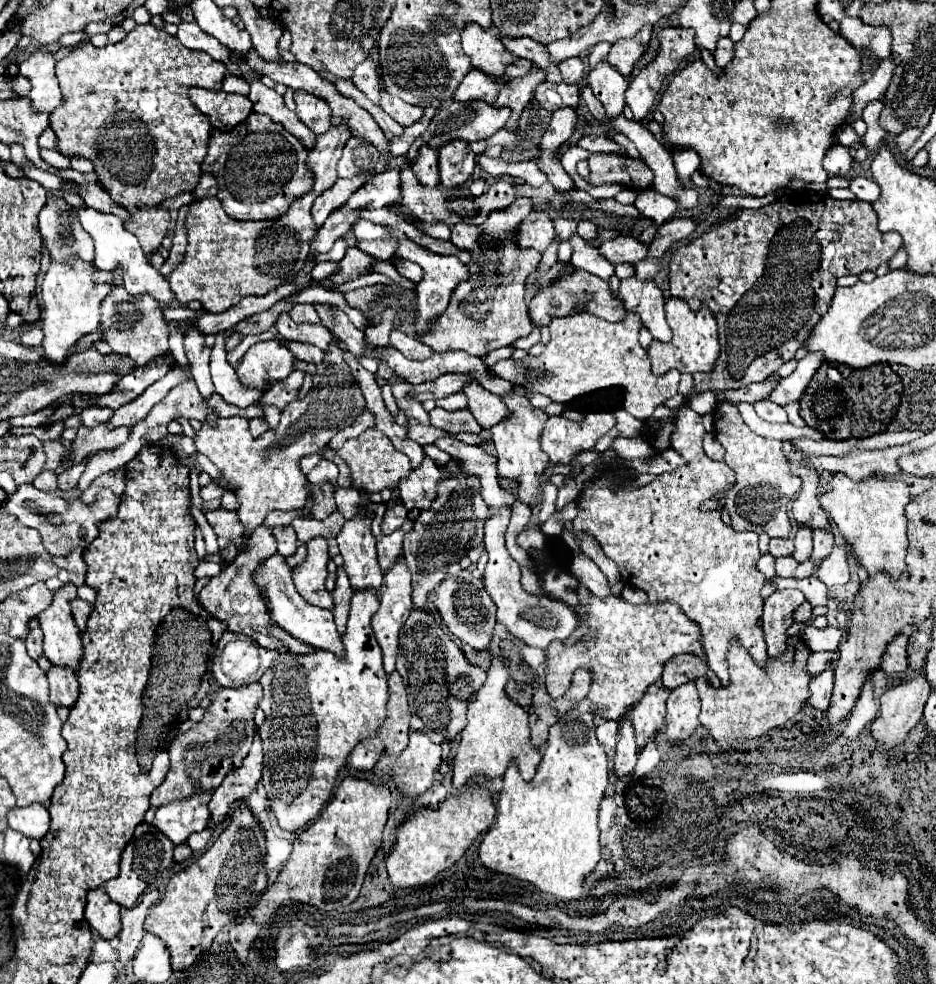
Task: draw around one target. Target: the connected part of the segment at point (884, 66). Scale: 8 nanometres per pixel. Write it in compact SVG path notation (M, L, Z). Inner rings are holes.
M890 54L884 62L880 62L880 66L878 66L876 72L872 74L872 78L870 78L864 86L860 86L860 90L854 92L854 108L852 108L852 116L850 116L848 122L860 118L864 106L866 106L868 102L872 102L872 100L878 100L878 98L886 92L894 68L896 68L896 64L894 64L894 58L892 58L892 54Z

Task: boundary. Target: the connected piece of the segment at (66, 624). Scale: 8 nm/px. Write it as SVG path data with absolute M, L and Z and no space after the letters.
M72 582L64 584L54 592L54 600L40 614L38 622L44 632L44 654L52 664L70 666L78 670L82 656L80 630L74 624L70 604L76 600L76 586Z

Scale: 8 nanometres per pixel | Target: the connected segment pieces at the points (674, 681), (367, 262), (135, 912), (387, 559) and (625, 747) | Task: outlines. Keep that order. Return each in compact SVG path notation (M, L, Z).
M676 656L670 658L664 664L664 674L662 674L662 684L666 688L676 688L684 682L690 682L698 676L708 678L708 682L712 686L720 686L720 680L716 678L716 674L708 674L708 664L704 658L700 656Z
M348 248L346 256L338 262L338 270L334 274L330 274L328 278L324 278L324 280L312 280L308 284L308 288L310 286L322 286L326 290L334 290L336 286L340 286L340 284L344 284L348 280L356 280L360 276L370 274L370 266L374 266L378 262L382 262L382 260L362 252L358 248Z
M152 890L148 894L144 894L134 908L128 908L128 912L122 916L122 930L120 930L120 938L122 944L118 948L118 958L120 962L128 962L134 952L140 946L142 934L144 934L144 920L148 914L148 908L158 900L158 892Z
M412 520L404 522L404 526L400 526L400 530L394 530L392 534L384 534L378 538L378 564L382 570L388 570L396 558L402 554L402 540L404 540L404 534L412 530Z
M624 716L620 720L620 738L618 738L618 746L616 746L616 758L614 758L614 772L618 776L626 776L634 770L636 766L636 758L638 758L638 746L634 740L634 730L632 730L632 722L628 716Z

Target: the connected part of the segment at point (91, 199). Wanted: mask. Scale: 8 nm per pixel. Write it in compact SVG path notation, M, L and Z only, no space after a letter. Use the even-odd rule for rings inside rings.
M82 184L80 186L80 196L84 202L88 202L92 208L100 210L100 212L110 212L110 214L116 214L118 218L122 220L130 220L132 214L126 210L126 208L120 208L110 196L108 192L100 186L100 184Z

